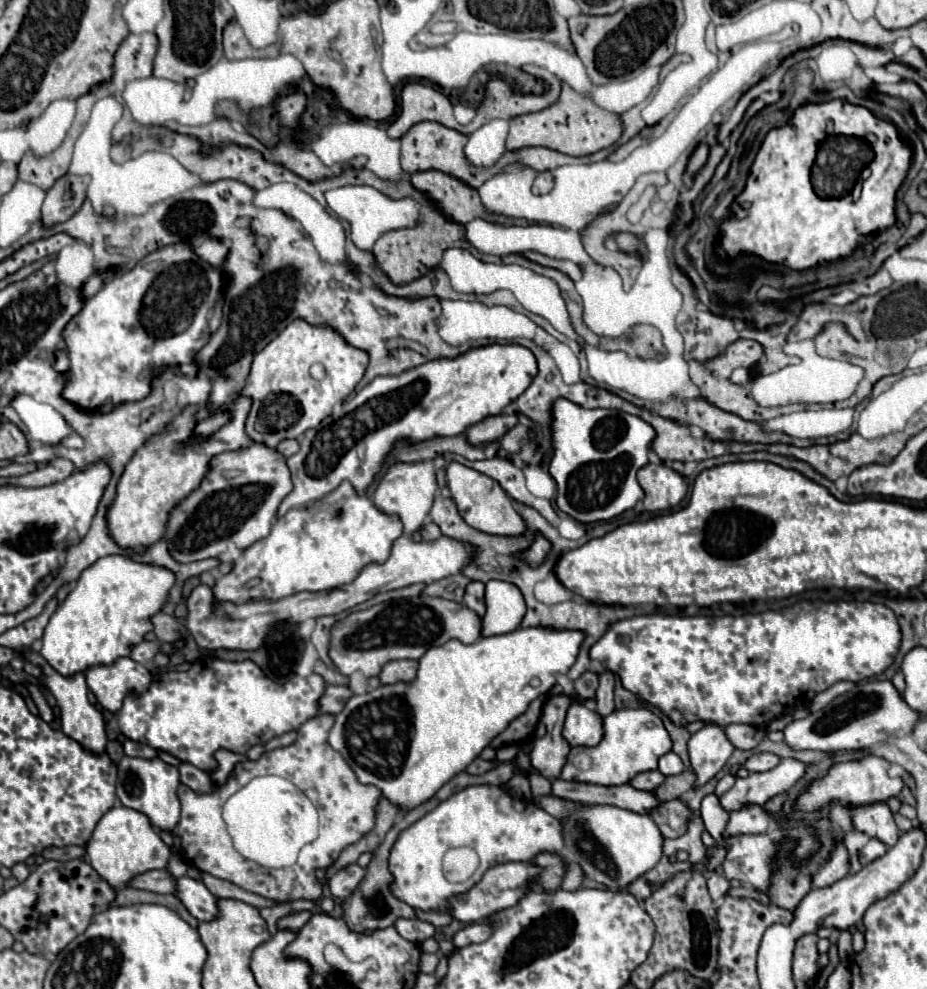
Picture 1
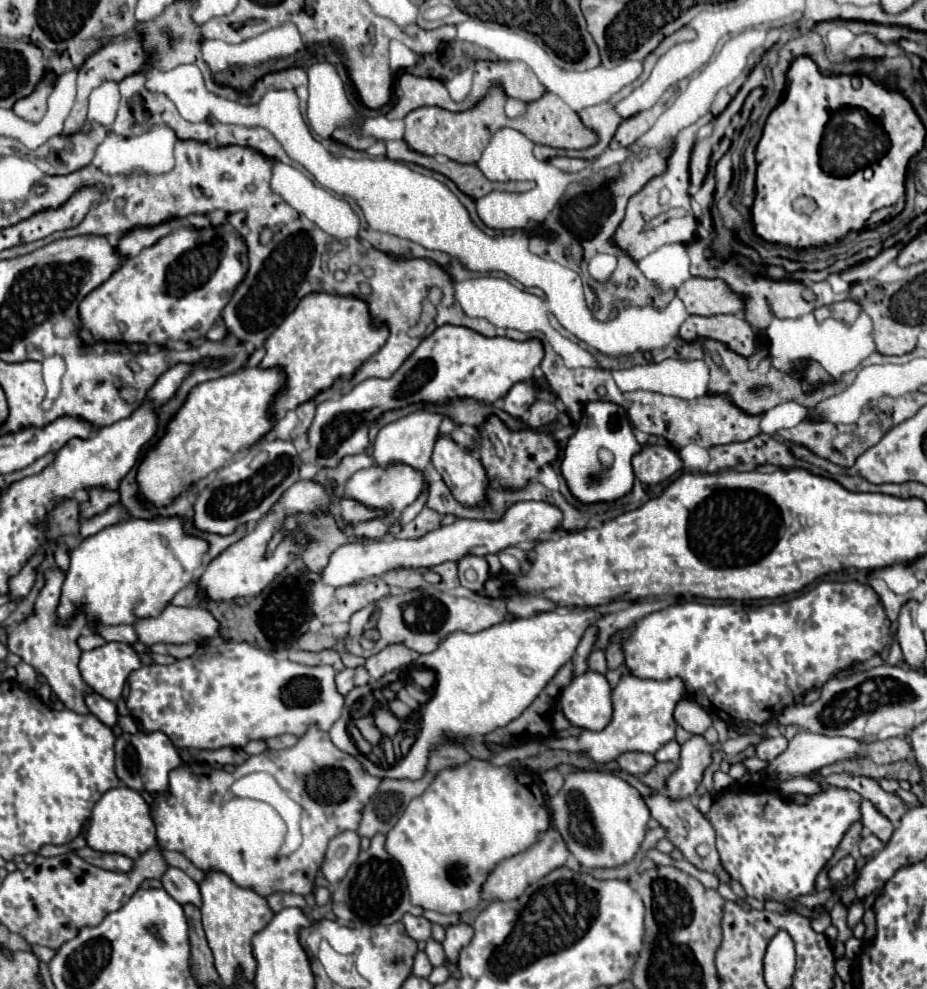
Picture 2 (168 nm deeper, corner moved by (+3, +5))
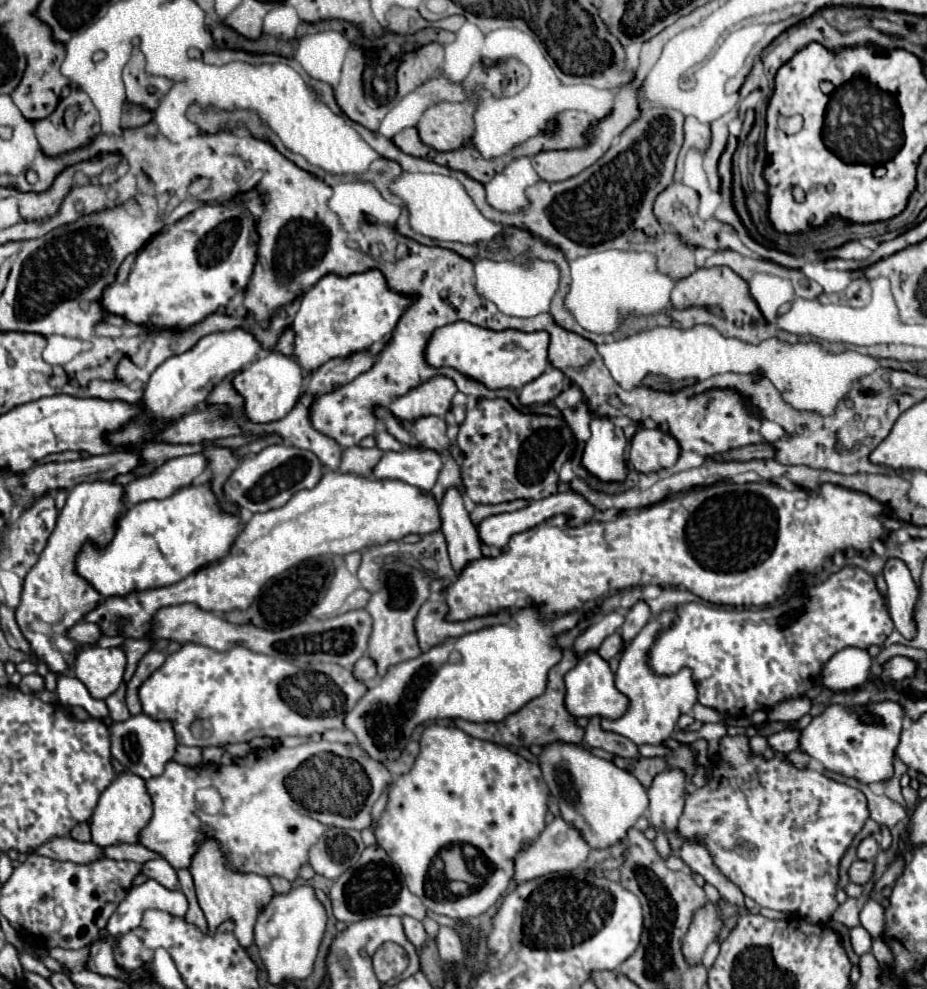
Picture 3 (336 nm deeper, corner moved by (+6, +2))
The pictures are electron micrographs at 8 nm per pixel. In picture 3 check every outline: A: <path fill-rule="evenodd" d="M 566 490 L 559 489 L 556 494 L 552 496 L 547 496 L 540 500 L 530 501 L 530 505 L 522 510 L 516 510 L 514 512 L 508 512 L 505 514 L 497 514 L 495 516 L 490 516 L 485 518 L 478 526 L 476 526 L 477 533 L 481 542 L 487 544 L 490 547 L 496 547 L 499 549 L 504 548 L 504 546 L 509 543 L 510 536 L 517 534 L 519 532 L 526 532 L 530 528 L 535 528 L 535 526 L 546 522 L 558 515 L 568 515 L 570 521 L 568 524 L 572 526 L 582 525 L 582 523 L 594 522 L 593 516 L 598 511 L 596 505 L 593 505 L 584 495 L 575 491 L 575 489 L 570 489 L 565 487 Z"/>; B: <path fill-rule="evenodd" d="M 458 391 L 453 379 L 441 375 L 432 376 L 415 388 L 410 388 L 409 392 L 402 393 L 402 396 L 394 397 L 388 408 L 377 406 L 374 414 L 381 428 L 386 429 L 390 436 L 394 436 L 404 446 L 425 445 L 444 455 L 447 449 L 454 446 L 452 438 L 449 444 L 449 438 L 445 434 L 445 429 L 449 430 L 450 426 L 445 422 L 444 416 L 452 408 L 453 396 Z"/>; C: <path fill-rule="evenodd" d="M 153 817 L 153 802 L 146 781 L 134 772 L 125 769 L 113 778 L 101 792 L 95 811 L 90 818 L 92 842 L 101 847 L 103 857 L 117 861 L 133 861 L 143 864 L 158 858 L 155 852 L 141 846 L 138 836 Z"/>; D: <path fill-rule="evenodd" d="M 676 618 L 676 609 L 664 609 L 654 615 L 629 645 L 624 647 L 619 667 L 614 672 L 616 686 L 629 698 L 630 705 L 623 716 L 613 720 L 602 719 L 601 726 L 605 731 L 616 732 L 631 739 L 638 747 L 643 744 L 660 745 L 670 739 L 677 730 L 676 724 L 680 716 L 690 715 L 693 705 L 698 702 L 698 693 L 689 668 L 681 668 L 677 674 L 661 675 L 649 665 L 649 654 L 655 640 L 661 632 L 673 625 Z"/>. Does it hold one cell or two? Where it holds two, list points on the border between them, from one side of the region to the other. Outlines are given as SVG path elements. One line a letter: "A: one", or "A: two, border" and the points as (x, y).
A: one
B: two, border (387, 408), (394, 415), (400, 417), (412, 418), (433, 414), (443, 418)
C: two, border (137, 843), (114, 843), (101, 847)
D: one

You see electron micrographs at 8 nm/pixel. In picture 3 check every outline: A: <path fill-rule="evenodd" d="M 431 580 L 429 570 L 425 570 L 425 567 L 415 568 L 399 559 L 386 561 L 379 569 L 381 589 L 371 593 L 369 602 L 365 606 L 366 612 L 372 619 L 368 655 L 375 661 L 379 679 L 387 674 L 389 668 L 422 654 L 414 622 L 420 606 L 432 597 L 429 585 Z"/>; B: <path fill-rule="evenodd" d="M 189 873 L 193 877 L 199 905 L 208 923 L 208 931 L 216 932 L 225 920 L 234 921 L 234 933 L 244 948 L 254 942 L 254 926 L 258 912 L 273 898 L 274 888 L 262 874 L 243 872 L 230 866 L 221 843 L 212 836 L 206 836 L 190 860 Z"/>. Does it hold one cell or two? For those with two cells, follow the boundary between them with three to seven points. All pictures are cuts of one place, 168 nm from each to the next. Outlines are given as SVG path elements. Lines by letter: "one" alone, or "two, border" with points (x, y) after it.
A: one
B: one

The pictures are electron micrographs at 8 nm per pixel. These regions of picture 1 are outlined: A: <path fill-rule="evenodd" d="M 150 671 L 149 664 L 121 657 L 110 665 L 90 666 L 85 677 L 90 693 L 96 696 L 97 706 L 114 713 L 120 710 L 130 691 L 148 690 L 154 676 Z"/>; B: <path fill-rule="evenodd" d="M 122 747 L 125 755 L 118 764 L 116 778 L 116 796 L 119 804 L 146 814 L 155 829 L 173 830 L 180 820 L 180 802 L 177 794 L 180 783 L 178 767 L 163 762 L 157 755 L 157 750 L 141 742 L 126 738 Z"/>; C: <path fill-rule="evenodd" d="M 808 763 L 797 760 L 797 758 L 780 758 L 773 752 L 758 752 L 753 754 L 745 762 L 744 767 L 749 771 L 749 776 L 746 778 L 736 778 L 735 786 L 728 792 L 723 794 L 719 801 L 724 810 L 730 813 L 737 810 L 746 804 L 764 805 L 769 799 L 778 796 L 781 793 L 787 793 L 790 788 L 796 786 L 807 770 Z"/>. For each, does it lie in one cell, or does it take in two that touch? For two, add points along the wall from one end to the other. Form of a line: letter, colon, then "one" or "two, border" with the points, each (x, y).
A: one
B: two, border (125, 755), (138, 755), (146, 758), (157, 756)
C: two, border (781, 759), (769, 769), (751, 771), (749, 773)

